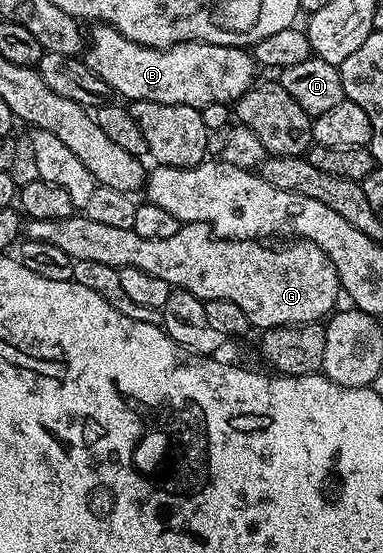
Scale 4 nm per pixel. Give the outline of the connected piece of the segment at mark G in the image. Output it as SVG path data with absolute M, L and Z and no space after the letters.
M75 215L68 219L27 220L24 233L31 241L51 244L60 247L64 255L76 261L88 263L108 263L108 267L119 270L124 267L137 267L139 271L148 271L148 275L156 275L170 285L171 290L183 289L196 295L202 301L212 299L228 299L228 303L236 303L244 315L248 315L251 326L255 330L275 329L281 325L303 325L309 321L321 322L335 312L340 286L336 267L316 247L316 243L301 239L282 243L279 249L273 249L273 244L262 241L223 241L214 236L204 223L179 224L176 235L168 239L144 239L136 235L134 229L124 227L108 227L104 223L96 223L84 215Z

